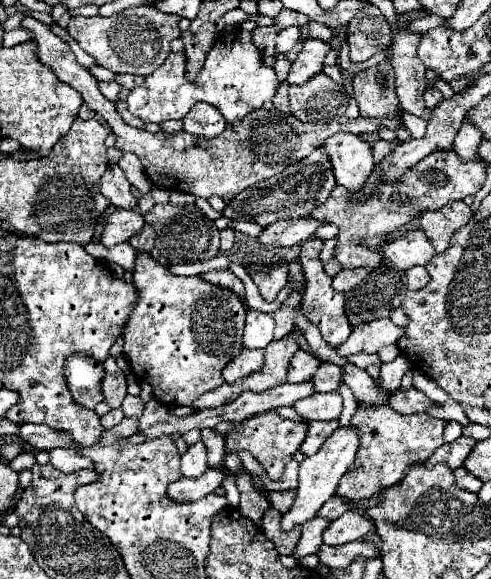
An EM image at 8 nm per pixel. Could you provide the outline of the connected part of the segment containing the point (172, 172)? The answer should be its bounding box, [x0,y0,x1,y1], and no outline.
[20,16,386,204]

